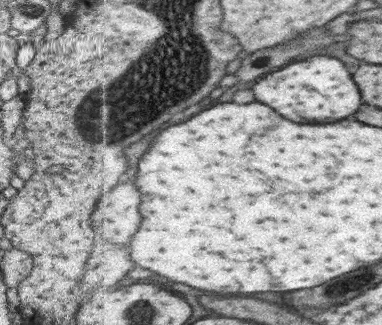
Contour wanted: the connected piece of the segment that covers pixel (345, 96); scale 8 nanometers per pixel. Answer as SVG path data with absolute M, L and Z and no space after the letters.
M311 56L285 66L283 70L265 76L255 86L259 102L269 104L293 122L335 122L353 116L361 104L361 90L353 80L349 68L331 56Z

